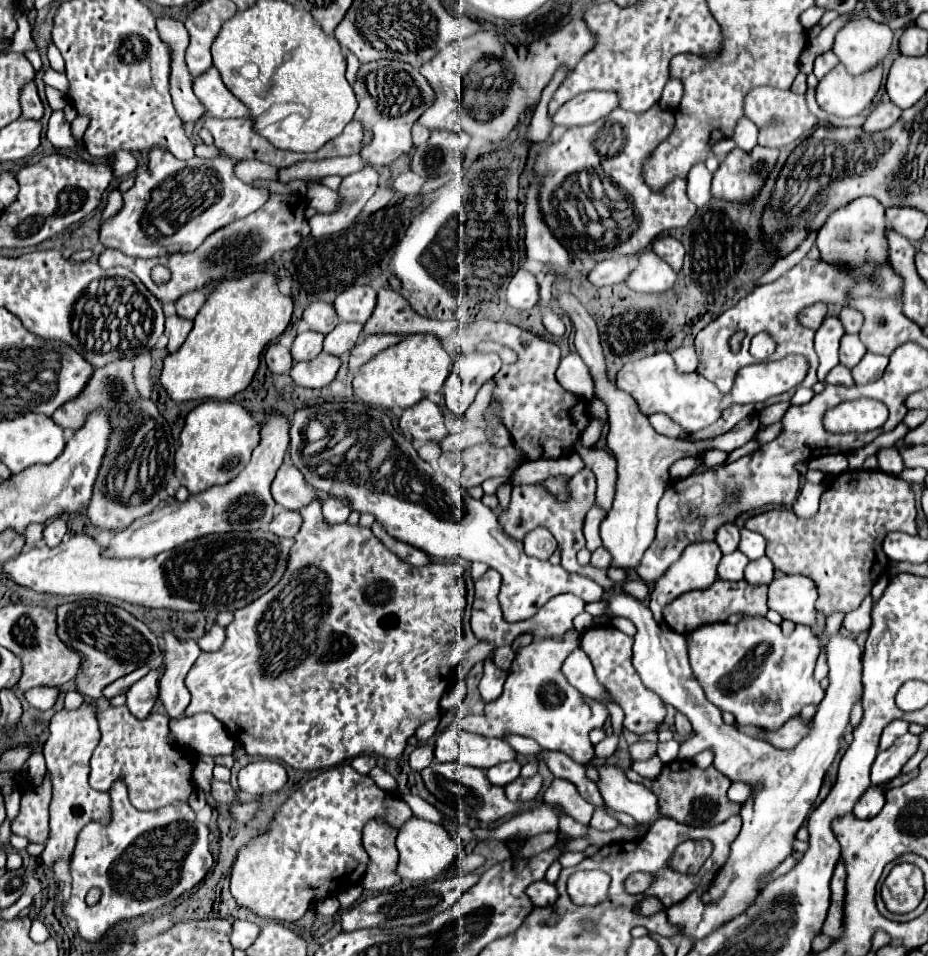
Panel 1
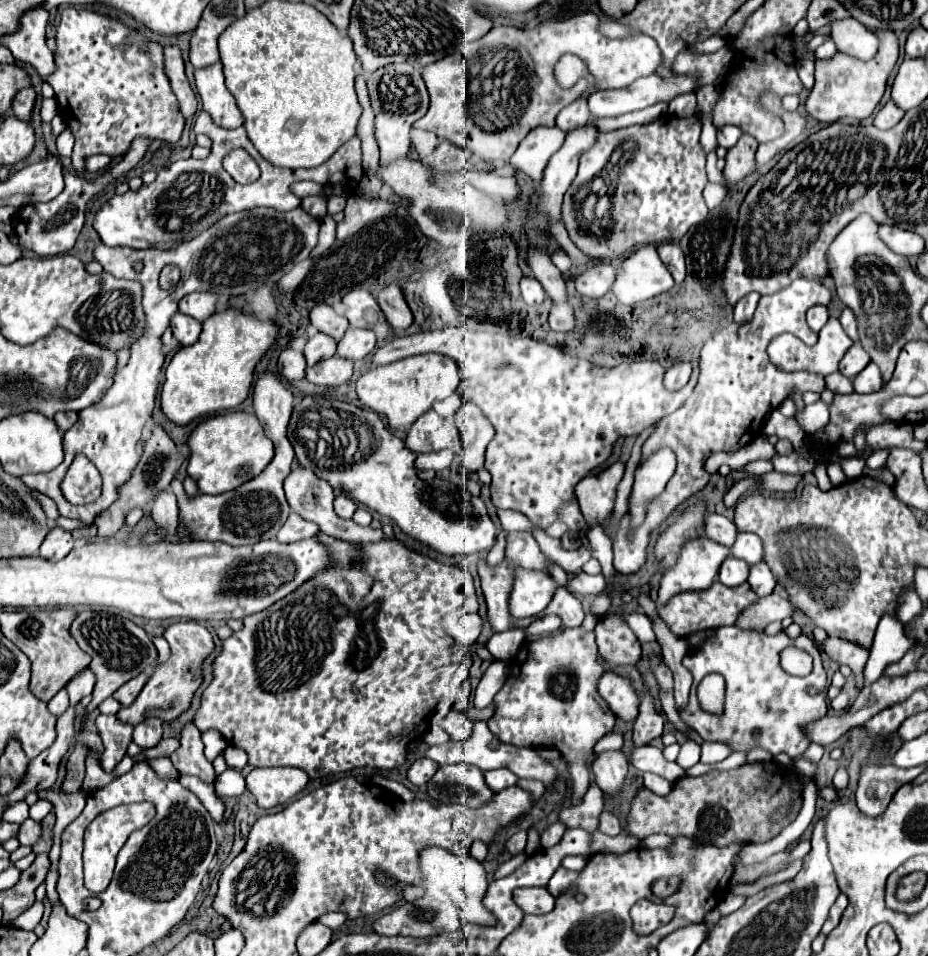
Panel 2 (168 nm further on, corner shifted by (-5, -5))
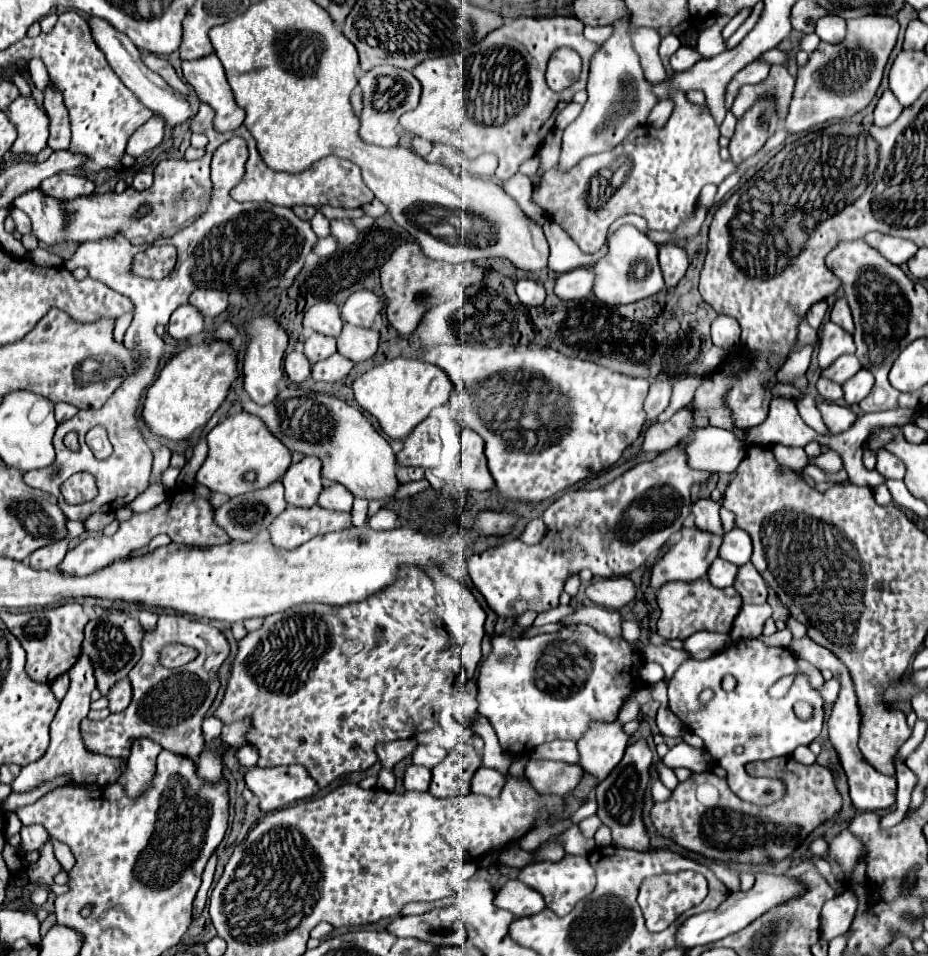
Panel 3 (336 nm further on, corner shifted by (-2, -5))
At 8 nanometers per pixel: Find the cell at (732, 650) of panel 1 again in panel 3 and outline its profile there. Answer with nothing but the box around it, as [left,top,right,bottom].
[669,639,823,805]

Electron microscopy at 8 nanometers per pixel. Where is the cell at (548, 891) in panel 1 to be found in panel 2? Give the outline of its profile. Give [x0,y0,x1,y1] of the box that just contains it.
[514,887,554,915]

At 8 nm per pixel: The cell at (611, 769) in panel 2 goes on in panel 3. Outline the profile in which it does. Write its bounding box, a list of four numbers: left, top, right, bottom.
[577,721,631,779]

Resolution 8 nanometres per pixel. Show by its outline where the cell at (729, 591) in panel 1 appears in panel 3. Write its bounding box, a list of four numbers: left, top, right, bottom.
[657,577,741,641]

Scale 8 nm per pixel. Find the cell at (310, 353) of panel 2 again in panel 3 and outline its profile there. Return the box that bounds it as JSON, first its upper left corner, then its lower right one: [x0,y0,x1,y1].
[305,333,335,363]

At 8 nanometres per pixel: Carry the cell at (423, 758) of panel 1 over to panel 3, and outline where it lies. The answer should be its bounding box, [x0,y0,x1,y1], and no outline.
[403,765,431,791]

